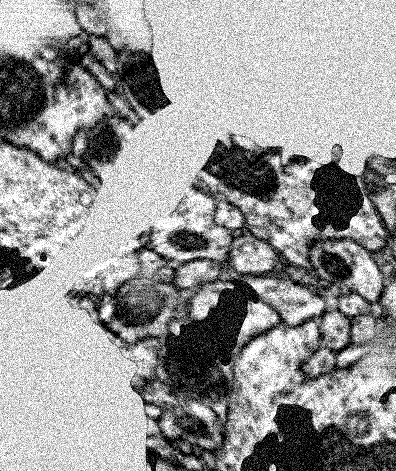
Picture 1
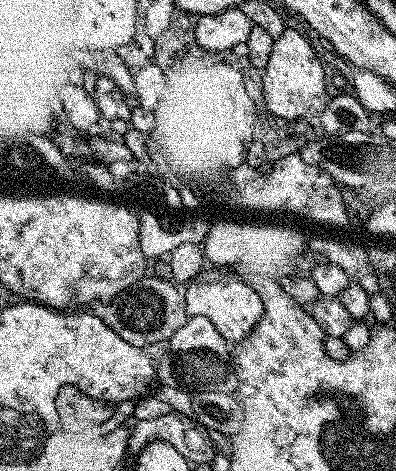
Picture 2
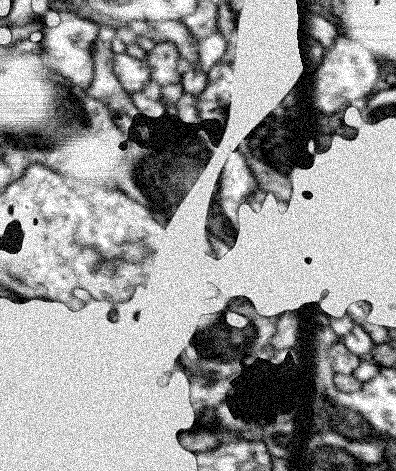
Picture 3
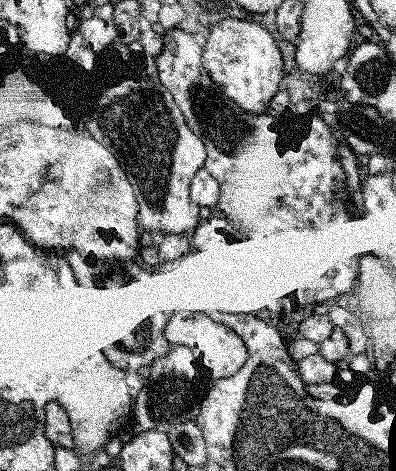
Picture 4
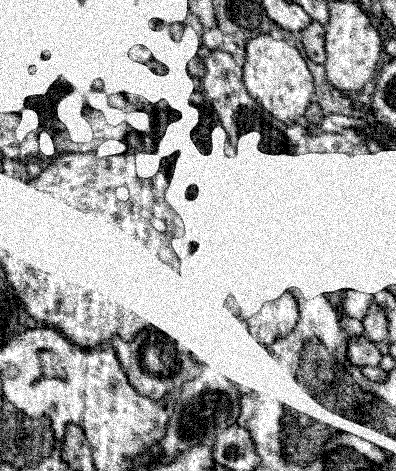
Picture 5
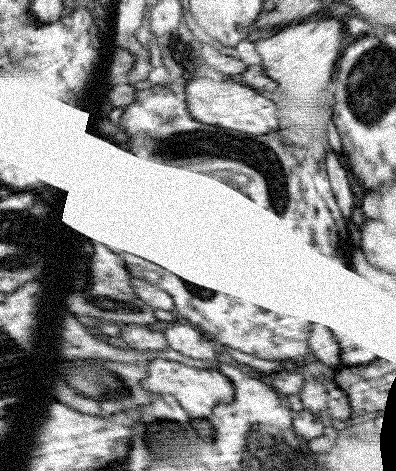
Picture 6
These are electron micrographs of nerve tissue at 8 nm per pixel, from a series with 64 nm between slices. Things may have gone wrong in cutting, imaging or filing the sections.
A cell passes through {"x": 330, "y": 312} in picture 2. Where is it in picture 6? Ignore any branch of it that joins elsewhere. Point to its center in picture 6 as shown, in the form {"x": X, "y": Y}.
{"x": 308, "y": 425}

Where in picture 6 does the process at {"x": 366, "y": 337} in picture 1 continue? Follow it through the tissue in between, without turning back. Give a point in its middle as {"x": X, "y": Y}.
{"x": 314, "y": 396}

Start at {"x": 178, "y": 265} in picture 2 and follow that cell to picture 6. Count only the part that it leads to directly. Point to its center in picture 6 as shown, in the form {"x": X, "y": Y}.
{"x": 144, "y": 338}

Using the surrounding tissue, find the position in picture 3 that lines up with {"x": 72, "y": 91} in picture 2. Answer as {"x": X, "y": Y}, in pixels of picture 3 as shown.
{"x": 124, "y": 59}

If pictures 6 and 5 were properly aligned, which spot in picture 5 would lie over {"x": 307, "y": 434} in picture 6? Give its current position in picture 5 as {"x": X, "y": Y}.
{"x": 366, "y": 365}

